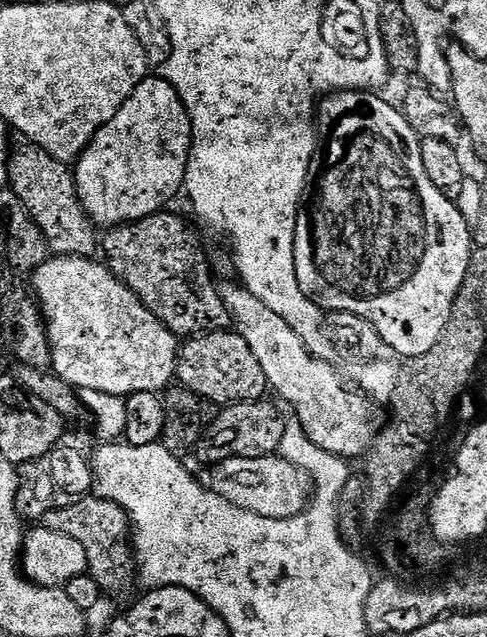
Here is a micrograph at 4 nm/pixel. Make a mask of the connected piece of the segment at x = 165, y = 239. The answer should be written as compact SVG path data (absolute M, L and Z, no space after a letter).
M160 211L140 221L128 221L126 225L108 228L101 237L101 253L104 253L102 256L109 268L135 292L137 299L141 299L141 303L145 303L145 307L149 307L149 311L153 311L153 315L157 315L157 319L161 319L172 333L187 339L224 328L229 318L223 300L219 298L216 282L211 282L211 265L203 254L198 235L187 226L185 218L171 212Z

